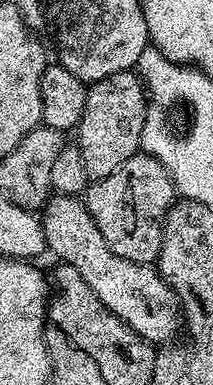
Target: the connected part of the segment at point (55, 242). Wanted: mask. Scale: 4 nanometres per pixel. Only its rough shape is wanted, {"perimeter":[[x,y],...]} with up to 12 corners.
{"perimeter":[[54,194],[46,248],[150,345],[183,327],[156,266],[103,241],[78,196]]}

